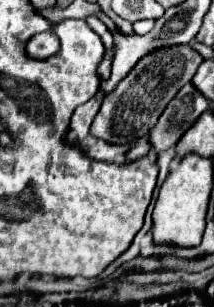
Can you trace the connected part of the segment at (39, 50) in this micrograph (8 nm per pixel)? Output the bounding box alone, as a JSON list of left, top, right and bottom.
[27,32,61,60]

